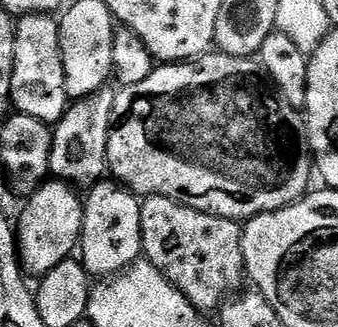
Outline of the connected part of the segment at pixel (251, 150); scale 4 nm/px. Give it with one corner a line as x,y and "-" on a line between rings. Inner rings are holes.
214,50
207,55
199,56
197,60
177,64
163,63
155,67
154,72
148,74
148,78
144,78
144,82
132,86
121,94
123,95
120,96
121,103
122,100
126,103
126,113
123,116
121,113
117,117
115,126
110,132
106,166
109,175
135,196
172,198
177,204
183,204
192,210
200,210
204,214
245,222
265,212
279,212
280,209
301,200
311,191
310,172
312,176
316,165
310,151
310,133
306,131
303,113
299,109
290,107
289,102
278,93
277,86
272,83
266,69
257,59
248,56
236,58

